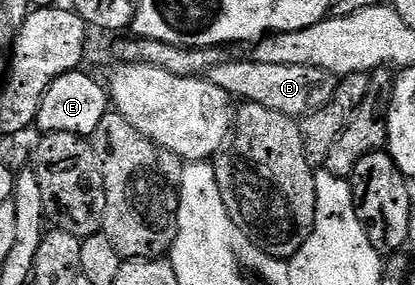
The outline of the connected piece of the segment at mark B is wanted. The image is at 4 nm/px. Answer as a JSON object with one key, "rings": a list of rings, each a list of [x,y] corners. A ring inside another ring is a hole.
{"rings":[[[231,57],[224,65],[211,69],[208,78],[212,85],[224,89],[231,100],[264,105],[264,109],[291,117],[305,116],[311,109],[319,109],[332,102],[339,84],[339,80],[324,69],[304,65],[264,65],[253,57]]]}

